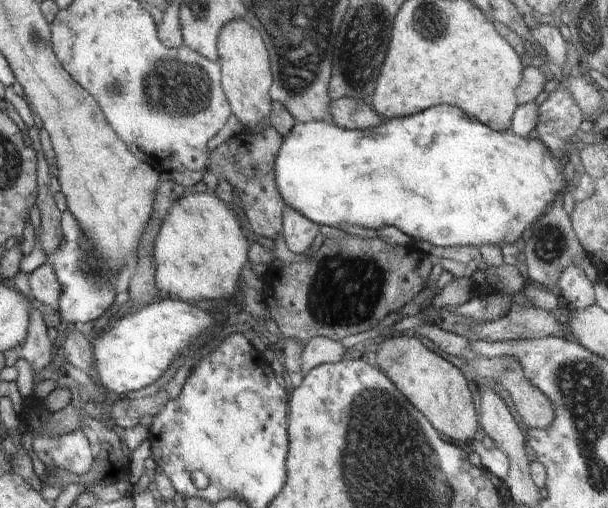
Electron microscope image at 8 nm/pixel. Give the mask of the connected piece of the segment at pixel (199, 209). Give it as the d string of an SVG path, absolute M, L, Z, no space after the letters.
M195 189L177 198L155 240L155 284L185 300L227 299L237 288L241 268L247 264L247 240L237 218L217 195Z

